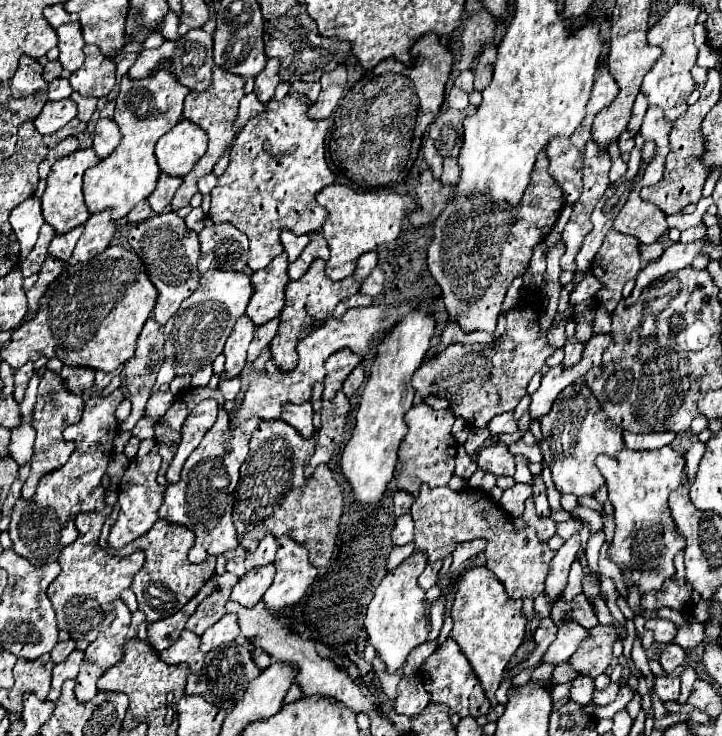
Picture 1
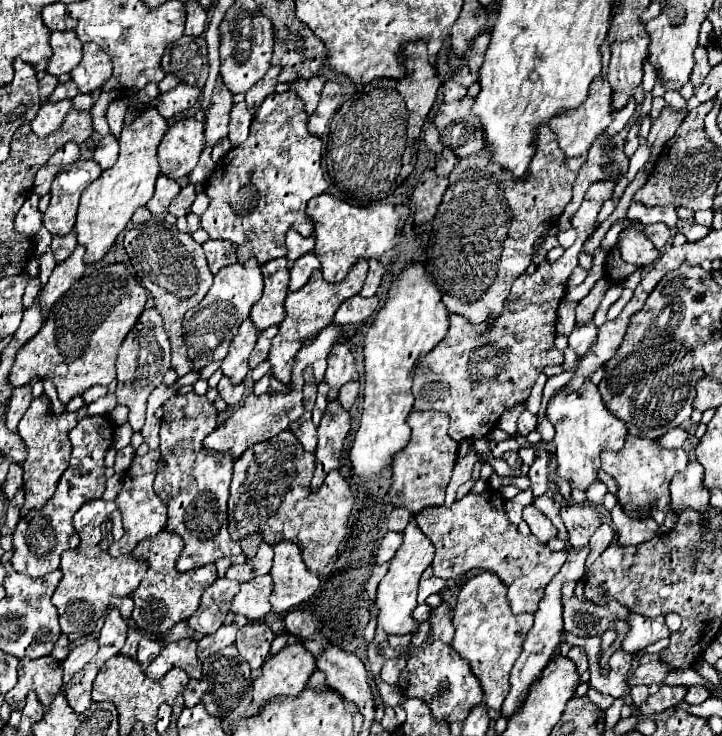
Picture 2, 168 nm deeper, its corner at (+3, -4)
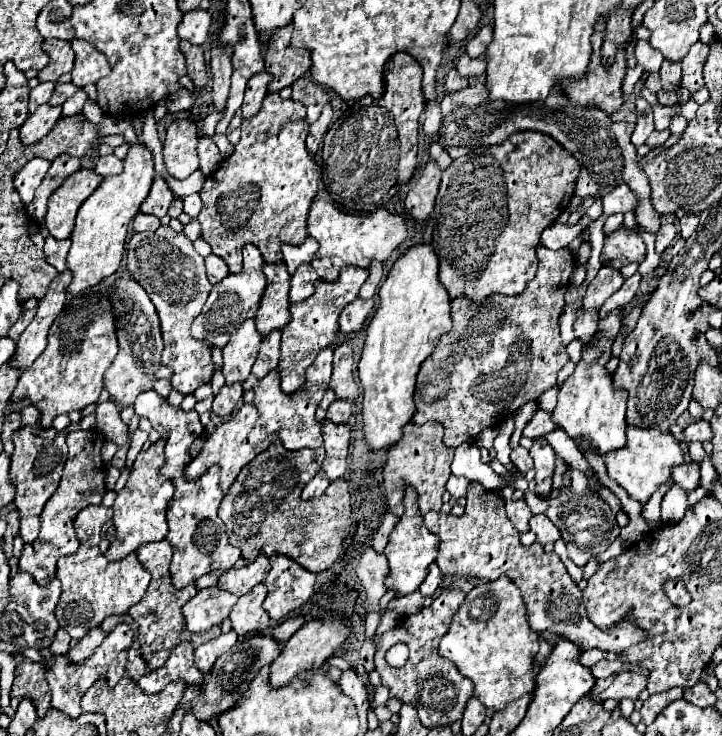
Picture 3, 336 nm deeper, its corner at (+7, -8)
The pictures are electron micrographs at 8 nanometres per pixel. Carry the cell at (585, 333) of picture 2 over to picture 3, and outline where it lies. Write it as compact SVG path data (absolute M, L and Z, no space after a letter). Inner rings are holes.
M594 308L594 312L586 312L582 310L576 320L574 320L574 336L582 342L582 344L588 344L592 340L592 336L596 334L598 330L598 308Z

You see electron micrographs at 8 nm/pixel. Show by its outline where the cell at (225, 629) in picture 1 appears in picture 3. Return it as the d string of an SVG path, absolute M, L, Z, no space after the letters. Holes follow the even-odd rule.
M230 630L228 634L220 634L218 638L214 638L214 640L206 642L206 644L198 646L196 652L194 652L194 664L196 664L196 668L198 668L202 674L210 672L214 660L216 660L220 654L228 652L228 650L236 644L236 638L238 638L236 632Z

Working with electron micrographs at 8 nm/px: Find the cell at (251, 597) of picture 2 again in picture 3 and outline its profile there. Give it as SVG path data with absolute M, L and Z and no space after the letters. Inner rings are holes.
M264 584L254 586L248 594L238 598L238 602L234 604L234 608L228 616L232 622L232 630L238 636L246 636L248 632L266 630L272 624L270 616L262 608L264 598L266 598L266 586Z

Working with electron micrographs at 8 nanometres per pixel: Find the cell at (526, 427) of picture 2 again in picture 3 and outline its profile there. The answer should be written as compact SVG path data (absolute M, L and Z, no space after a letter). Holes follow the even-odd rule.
M536 410L536 414L526 422L522 436L538 438L538 436L544 436L546 432L550 432L554 428L556 428L556 424L550 420L550 414L544 410Z

